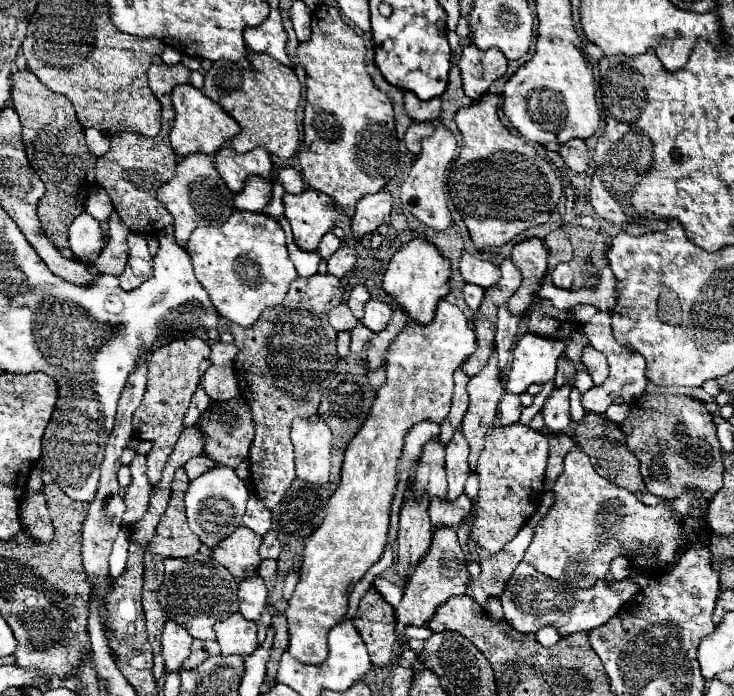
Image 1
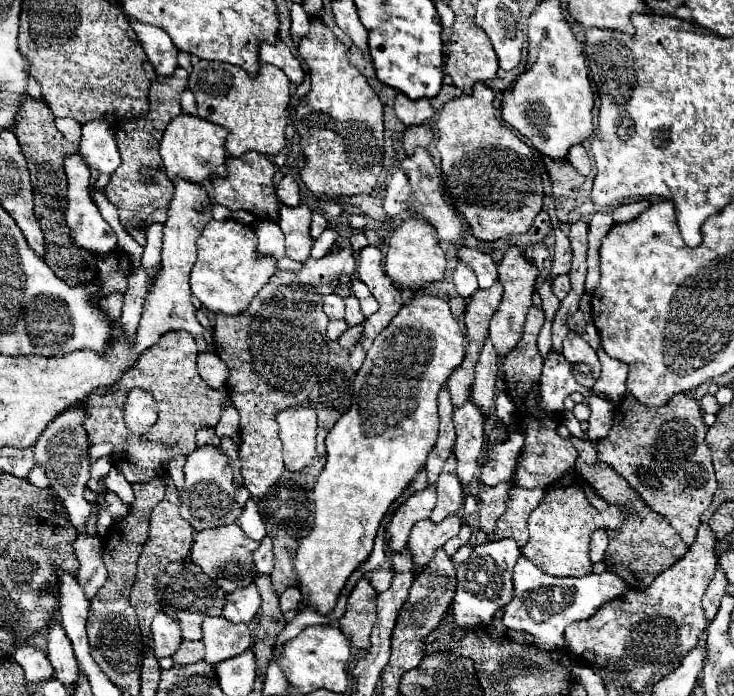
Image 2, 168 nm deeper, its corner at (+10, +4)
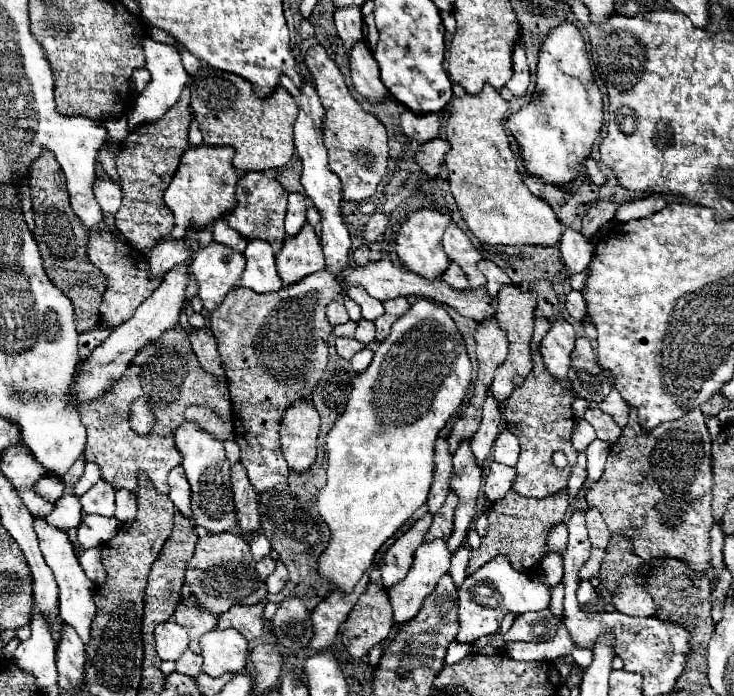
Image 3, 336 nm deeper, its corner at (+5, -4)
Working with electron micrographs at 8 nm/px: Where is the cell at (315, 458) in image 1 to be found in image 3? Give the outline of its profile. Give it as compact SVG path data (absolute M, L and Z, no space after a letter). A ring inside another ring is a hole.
M307 403L291 405L281 421L281 445L289 467L303 473L315 463L319 413Z

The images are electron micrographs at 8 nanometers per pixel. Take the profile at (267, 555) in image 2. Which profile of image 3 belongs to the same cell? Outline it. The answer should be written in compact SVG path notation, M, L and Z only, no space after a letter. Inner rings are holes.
M279 561L277 567L275 567L275 571L273 571L273 573L269 575L269 579L267 579L267 589L269 589L269 593L279 593L279 591L285 587L287 579L289 579L287 569L285 569L285 565Z

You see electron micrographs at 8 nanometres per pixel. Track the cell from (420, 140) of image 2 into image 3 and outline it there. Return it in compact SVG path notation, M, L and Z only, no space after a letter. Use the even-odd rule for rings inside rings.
M433 139L425 145L421 145L421 151L417 153L415 161L417 165L427 173L427 177L431 179L439 179L441 177L441 165L443 165L443 157L449 151L449 143L443 139Z

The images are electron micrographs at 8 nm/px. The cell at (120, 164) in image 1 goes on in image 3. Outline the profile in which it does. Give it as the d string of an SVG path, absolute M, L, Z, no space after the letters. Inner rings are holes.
M185 87L179 103L159 119L159 123L145 123L129 131L127 139L121 143L117 157L117 171L123 189L121 209L115 213L115 225L125 235L125 239L139 251L153 249L159 239L165 239L173 231L173 215L163 201L163 191L169 187L183 151L189 147L187 131L191 123L189 109L189 89Z

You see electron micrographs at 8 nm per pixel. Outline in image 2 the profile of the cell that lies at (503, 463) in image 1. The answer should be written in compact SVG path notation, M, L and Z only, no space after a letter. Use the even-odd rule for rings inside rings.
M516 471L510 475L508 481L502 481L494 487L484 487L484 491L478 495L480 497L480 529L486 535L494 533L498 517L504 515L506 511L506 501L510 497L510 485L514 483Z

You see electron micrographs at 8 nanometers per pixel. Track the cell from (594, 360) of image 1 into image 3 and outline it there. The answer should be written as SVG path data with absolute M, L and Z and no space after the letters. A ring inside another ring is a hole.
M577 337L575 341L567 379L577 397L593 403L601 403L611 391L611 383L603 375L601 365L595 361L595 353L587 337Z

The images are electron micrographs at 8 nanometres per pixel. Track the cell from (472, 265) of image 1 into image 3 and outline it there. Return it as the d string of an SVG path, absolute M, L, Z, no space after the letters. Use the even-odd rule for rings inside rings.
M481 261L481 263L479 263L479 269L481 269L481 273L487 277L485 289L489 291L491 297L495 297L495 295L499 293L501 285L511 283L511 279L507 277L507 273L501 271L501 269L499 269L495 263L491 263L491 261Z

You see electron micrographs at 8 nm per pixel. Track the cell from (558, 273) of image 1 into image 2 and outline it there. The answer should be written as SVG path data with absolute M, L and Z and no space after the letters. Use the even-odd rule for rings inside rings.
M558 275L558 277L554 277L554 279L552 279L552 291L554 291L554 295L562 301L562 299L566 297L566 293L570 291L570 279L568 279L568 275Z

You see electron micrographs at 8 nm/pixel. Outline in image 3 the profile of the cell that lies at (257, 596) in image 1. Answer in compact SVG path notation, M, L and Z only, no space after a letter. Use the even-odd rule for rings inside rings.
M263 603L257 605L235 605L229 611L225 611L217 619L217 631L223 629L235 629L239 631L247 641L257 639L263 633Z

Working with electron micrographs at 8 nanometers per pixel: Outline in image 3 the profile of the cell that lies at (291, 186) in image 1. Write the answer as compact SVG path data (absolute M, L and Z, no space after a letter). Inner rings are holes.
M289 193L287 197L287 217L285 217L285 233L287 237L295 237L305 225L305 197L301 193Z

